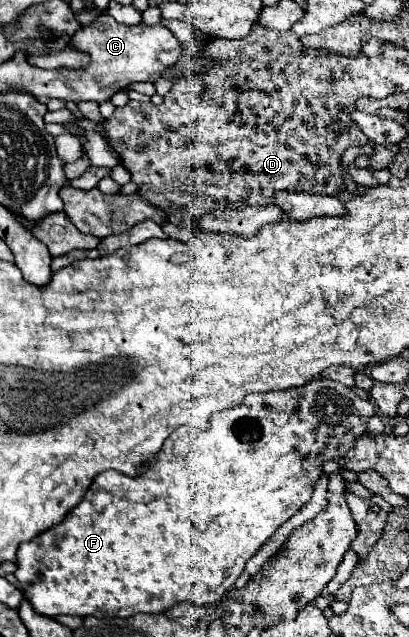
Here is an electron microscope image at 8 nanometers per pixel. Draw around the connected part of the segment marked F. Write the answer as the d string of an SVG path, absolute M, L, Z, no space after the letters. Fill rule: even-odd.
M314 379L302 387L288 389L288 391L272 391L272 393L252 393L248 395L238 407L214 413L210 417L208 429L196 429L192 425L180 425L166 441L164 449L160 451L154 461L148 463L136 477L126 477L116 471L104 471L94 479L90 489L86 491L84 499L68 511L60 525L46 529L32 541L26 541L18 549L16 561L16 579L20 581L20 589L24 597L32 603L32 609L46 617L58 615L78 615L78 617L132 617L136 613L162 613L170 607L190 601L190 603L220 603L226 593L232 589L234 581L242 575L246 561L276 533L276 529L286 523L294 513L302 509L312 497L314 483L322 475L322 463L334 461L336 457L344 457L352 447L356 437L366 431L366 421L374 415L374 407L370 401L360 399L354 395L346 385L328 381L328 379Z

